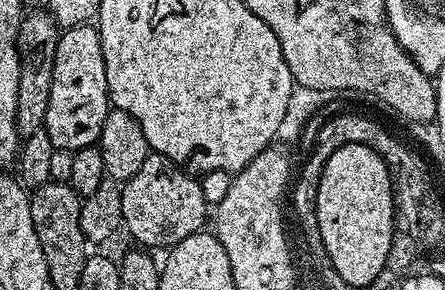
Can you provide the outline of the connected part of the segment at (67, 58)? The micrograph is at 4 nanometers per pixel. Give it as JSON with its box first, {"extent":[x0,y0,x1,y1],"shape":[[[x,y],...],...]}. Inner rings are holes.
{"extent":[43,24,110,149],"shape":[[[96,24],[70,25],[57,39],[51,71],[51,95],[47,99],[47,115],[43,130],[50,136],[54,149],[87,149],[100,142],[103,119],[107,119],[110,108],[107,75],[103,67],[103,45]]]}

